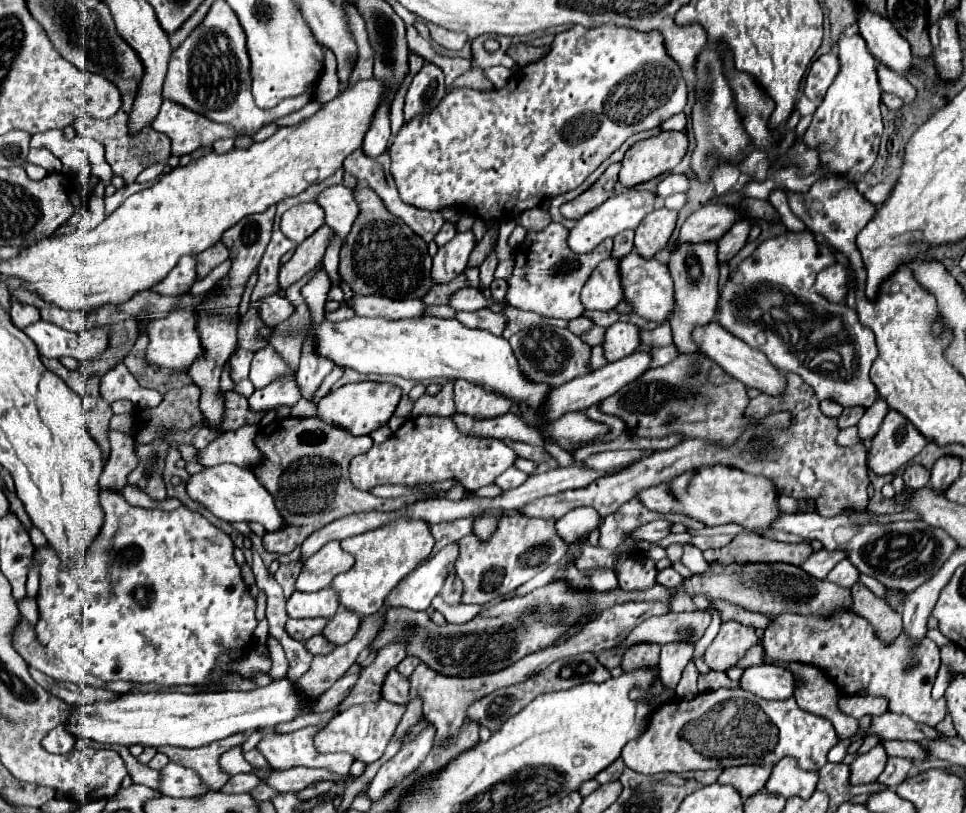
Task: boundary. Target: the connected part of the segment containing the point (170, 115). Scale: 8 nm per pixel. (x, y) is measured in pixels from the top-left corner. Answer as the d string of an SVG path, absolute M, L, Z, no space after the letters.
M164 100L152 128L170 138L172 156L192 154L200 146L212 146L220 138L236 138L238 132L230 124L218 124L202 114L194 114L180 104Z

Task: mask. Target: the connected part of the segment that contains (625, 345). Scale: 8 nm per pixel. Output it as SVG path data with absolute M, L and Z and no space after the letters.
M616 322L606 328L604 334L604 356L608 362L616 362L624 356L630 356L640 344L640 328L630 322Z

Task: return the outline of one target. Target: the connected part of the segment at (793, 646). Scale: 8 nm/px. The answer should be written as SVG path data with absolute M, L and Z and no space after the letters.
M842 612L834 620L822 620L822 616L778 616L762 636L764 652L770 658L794 660L816 666L830 676L840 696L882 696L888 700L888 710L906 714L914 722L936 728L948 714L946 698L932 700L930 690L940 668L940 648L922 638L918 644L910 644L910 638L902 632L896 640L886 644L880 640L872 624L852 612Z

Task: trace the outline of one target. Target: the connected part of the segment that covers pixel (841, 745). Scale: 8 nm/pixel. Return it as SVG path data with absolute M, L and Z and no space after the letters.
M854 736L854 738L848 738L838 742L838 744L828 752L828 762L840 762L840 760L846 756L848 747L856 738L862 738L862 736Z

